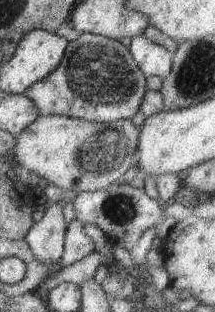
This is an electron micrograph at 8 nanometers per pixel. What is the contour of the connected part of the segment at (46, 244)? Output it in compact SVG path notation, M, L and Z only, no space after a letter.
M51 203L44 207L41 219L32 222L23 238L32 255L39 262L50 266L63 254L64 236L68 224L63 219L61 209L59 203Z

